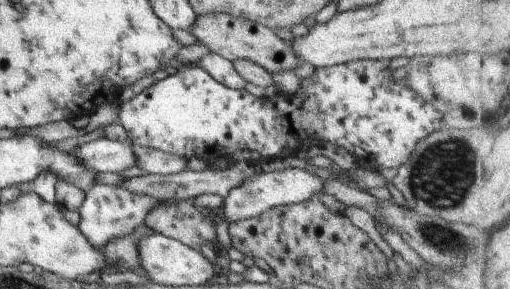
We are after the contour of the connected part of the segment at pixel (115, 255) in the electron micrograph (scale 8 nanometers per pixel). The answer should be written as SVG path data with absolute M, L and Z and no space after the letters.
M142 225L119 239L111 239L102 249L105 257L105 269L102 273L140 273L137 241L143 239L143 235L151 235L151 233L149 228Z

